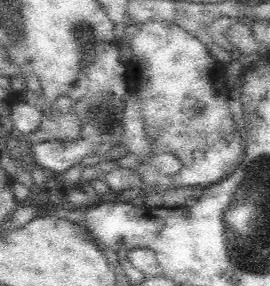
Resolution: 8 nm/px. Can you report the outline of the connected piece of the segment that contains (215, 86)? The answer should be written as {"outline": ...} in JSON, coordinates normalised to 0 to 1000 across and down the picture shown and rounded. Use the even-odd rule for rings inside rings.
{"outline":[[[556,70],[511,91],[504,126],[481,133],[481,154],[496,175],[496,203],[467,217],[467,287],[481,329],[504,329],[526,371],[533,434],[578,441],[578,490],[563,497],[563,531],[600,538],[630,531],[652,538],[652,552],[674,566],[674,594],[659,615],[637,615],[630,657],[681,657],[681,650],[770,650],[793,636],[815,636],[844,622],[874,580],[889,573],[889,552],[904,545],[896,510],[904,483],[867,455],[867,420],[852,406],[852,371],[867,364],[867,315],[837,301],[844,252],[837,224],[815,224],[778,168],[748,154],[726,126],[711,126],[681,84],[630,84],[607,70]]]}

